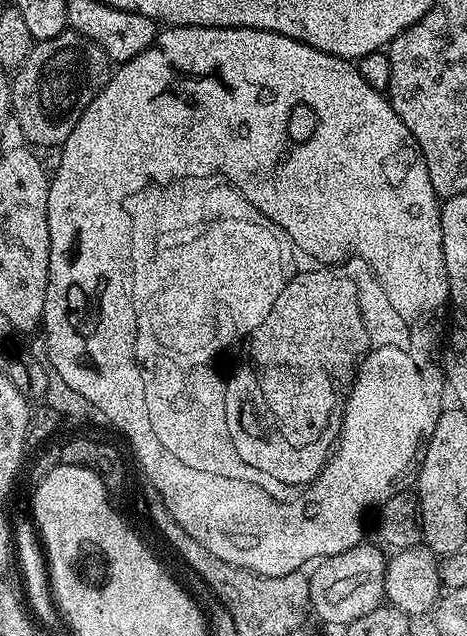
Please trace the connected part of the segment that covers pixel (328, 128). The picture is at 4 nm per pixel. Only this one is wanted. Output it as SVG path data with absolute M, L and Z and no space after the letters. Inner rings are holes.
M166 26L159 31L153 42L143 52L136 54L136 58L119 63L113 69L109 82L103 86L100 94L96 94L94 101L86 107L80 122L76 122L72 134L68 134L65 144L61 145L61 152L62 157L58 160L58 169L55 172L53 169L50 176L50 189L48 190L50 261L48 262L48 290L46 291L44 314L42 315L40 325L41 331L46 331L46 356L50 359L51 365L49 364L49 367L52 369L53 375L64 378L64 382L68 382L68 386L72 386L72 390L77 390L83 398L88 398L91 409L95 413L103 412L130 439L130 444L134 447L135 454L138 455L138 464L146 471L146 476L150 479L149 487L161 496L168 506L172 518L176 518L176 522L180 526L184 526L184 530L188 534L192 534L192 538L196 538L196 542L200 542L200 546L204 546L204 550L216 554L216 558L231 560L232 566L247 568L256 574L279 576L280 574L288 574L289 572L305 569L307 567L305 564L309 560L318 562L327 556L344 554L344 550L352 550L356 545L363 543L362 519L365 518L366 511L370 507L373 509L375 506L381 505L383 500L386 500L389 496L396 495L407 487L406 475L409 472L411 475L412 466L419 463L420 453L423 451L426 441L429 440L432 430L436 430L436 422L440 418L444 407L444 401L442 401L444 377L439 372L418 372L418 368L414 368L414 360L410 360L410 356L370 356L370 364L366 364L366 368L362 368L362 380L358 380L358 388L354 388L354 400L350 400L343 407L342 431L338 434L329 460L322 467L322 473L311 484L303 485L298 491L295 491L293 487L285 487L285 485L278 484L268 474L258 472L258 464L250 464L250 460L246 460L246 456L242 456L242 452L238 452L238 444L234 444L234 428L230 428L230 384L234 384L234 380L238 380L238 372L242 372L242 368L246 368L246 364L250 364L250 352L254 352L254 336L238 336L238 332L242 332L242 328L250 328L250 324L258 324L258 320L262 320L262 316L266 316L266 308L270 308L270 304L274 304L274 296L278 296L278 290L264 290L264 284L254 284L254 268L258 264L254 260L258 260L258 254L264 252L264 246L262 246L264 238L260 238L260 234L264 234L264 232L260 230L260 226L262 226L260 218L262 216L258 216L258 212L254 212L254 208L250 208L250 201L253 204L258 204L258 208L263 208L265 212L276 214L280 218L280 223L286 224L286 228L290 228L290 233L293 234L294 239L298 239L298 243L303 243L303 247L316 250L317 256L342 256L342 252L347 252L349 248L358 248L358 252L362 252L362 256L366 256L376 266L380 266L380 275L382 276L382 281L386 282L386 287L390 292L390 300L394 300L394 304L398 304L398 308L402 308L402 312L406 312L406 308L410 308L410 312L431 312L432 309L438 308L438 304L448 304L450 299L450 283L446 273L442 231L440 230L440 214L442 213L440 197L434 191L430 175L428 174L428 166L426 165L425 158L422 157L421 150L418 149L418 143L414 141L414 136L408 130L408 126L404 126L404 122L400 122L400 118L396 114L396 110L391 106L389 99L372 86L368 86L368 82L364 82L364 78L360 78L357 67L351 61L341 60L339 56L333 56L332 54L324 54L304 42L293 40L279 32L269 32L259 28L179 28L177 26ZM297 104L307 104L312 106L312 110L316 110L316 118L318 119L316 130L312 134L312 138L308 138L308 142L293 145L289 149L291 152L286 152L286 148L288 149L288 141L286 139L288 114L292 110L292 106ZM214 175L223 176L227 181L221 180L220 177ZM229 183L235 184L239 192L244 195L241 196ZM250 218L252 220L258 218L260 224L252 226L250 222L246 222Z

